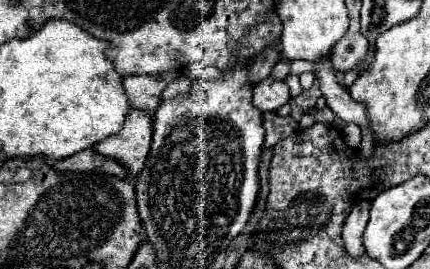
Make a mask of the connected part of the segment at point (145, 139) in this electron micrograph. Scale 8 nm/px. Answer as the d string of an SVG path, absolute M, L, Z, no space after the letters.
M129 110L123 128L115 136L107 136L93 150L105 158L119 162L133 178L145 164L151 146L151 132L151 118L145 112Z

